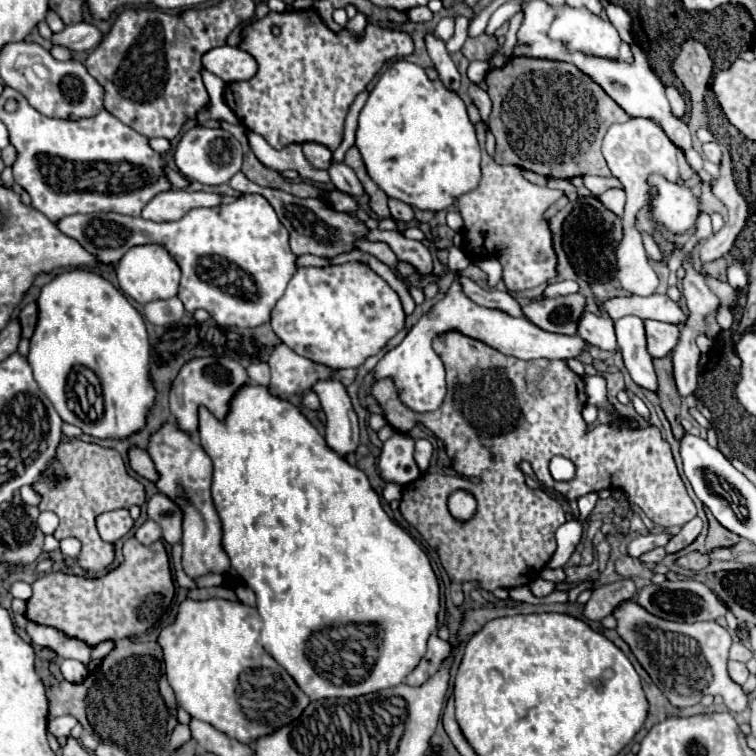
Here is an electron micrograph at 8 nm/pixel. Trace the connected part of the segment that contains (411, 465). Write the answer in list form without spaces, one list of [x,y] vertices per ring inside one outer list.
[[[395,431],[395,435],[385,441],[379,457],[381,477],[385,481],[409,485],[419,477],[419,469],[413,459],[413,443],[415,439],[411,435],[399,431]]]

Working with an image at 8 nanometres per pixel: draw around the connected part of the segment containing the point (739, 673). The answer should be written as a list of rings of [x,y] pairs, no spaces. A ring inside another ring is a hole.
[[[729,661],[729,677],[731,677],[735,683],[743,685],[743,683],[747,681],[747,677],[749,677],[749,671],[747,671],[745,663],[739,663],[739,661]]]

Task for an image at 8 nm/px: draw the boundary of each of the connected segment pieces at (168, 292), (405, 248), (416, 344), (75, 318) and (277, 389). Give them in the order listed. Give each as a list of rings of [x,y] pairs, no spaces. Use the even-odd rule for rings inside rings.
[[[161,243],[135,245],[117,263],[117,279],[119,279],[121,291],[127,297],[131,297],[131,299],[135,299],[137,303],[143,303],[143,305],[149,303],[149,301],[155,301],[155,299],[175,297],[177,287],[179,287],[179,277],[181,277],[179,265],[175,263],[171,253]]]
[[[369,229],[365,233],[367,241],[383,241],[391,247],[391,251],[397,255],[399,261],[409,261],[415,265],[421,273],[431,273],[433,263],[431,263],[431,251],[413,239],[407,239],[399,231],[381,231],[381,229]]]
[[[455,275],[455,281],[451,289],[445,293],[445,297],[431,307],[429,313],[425,313],[417,325],[411,327],[409,335],[403,339],[403,343],[395,349],[391,349],[375,367],[373,377],[383,379],[383,377],[393,377],[395,385],[399,389],[401,401],[417,411],[435,411],[441,407],[445,395],[447,395],[447,383],[445,383],[445,371],[439,355],[435,355],[431,343],[437,335],[443,335],[447,331],[459,331],[471,339],[477,339],[505,355],[513,355],[517,359],[571,359],[577,357],[581,351],[585,351],[587,343],[579,335],[557,335],[549,331],[541,331],[539,327],[533,327],[523,317],[511,317],[505,311],[499,309],[489,309],[481,307],[475,301],[471,301],[461,285],[461,275]]]
[[[71,269],[57,275],[51,283],[47,283],[41,289],[41,295],[37,299],[39,307],[39,319],[35,325],[35,333],[31,337],[31,349],[27,355],[27,361],[33,369],[35,381],[39,383],[41,391],[49,397],[57,413],[65,423],[79,425],[83,433],[99,439],[109,437],[127,437],[141,429],[145,425],[147,409],[151,407],[155,399],[153,385],[149,383],[149,341],[147,341],[147,329],[143,323],[143,317],[133,309],[133,305],[127,301],[125,295],[117,287],[113,287],[105,277],[101,277],[95,271],[87,269]],[[75,365],[89,367],[101,381],[103,387],[103,417],[97,421],[83,421],[79,419],[69,407],[67,407],[67,379]]]
[[[283,343],[273,347],[273,351],[269,355],[269,367],[271,367],[269,391],[283,399],[289,399],[295,393],[303,393],[303,391],[311,389],[311,385],[321,379],[335,377],[343,385],[351,385],[357,377],[357,369],[331,371],[325,365],[313,363],[311,359],[305,359],[305,357],[293,353]]]

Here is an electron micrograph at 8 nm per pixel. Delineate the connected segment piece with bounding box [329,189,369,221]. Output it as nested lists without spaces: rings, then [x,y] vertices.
[[[334,189],[329,193],[329,202],[331,207],[336,211],[354,212],[362,221],[369,219],[367,212],[360,209],[358,203],[353,197],[342,193],[337,189]]]

